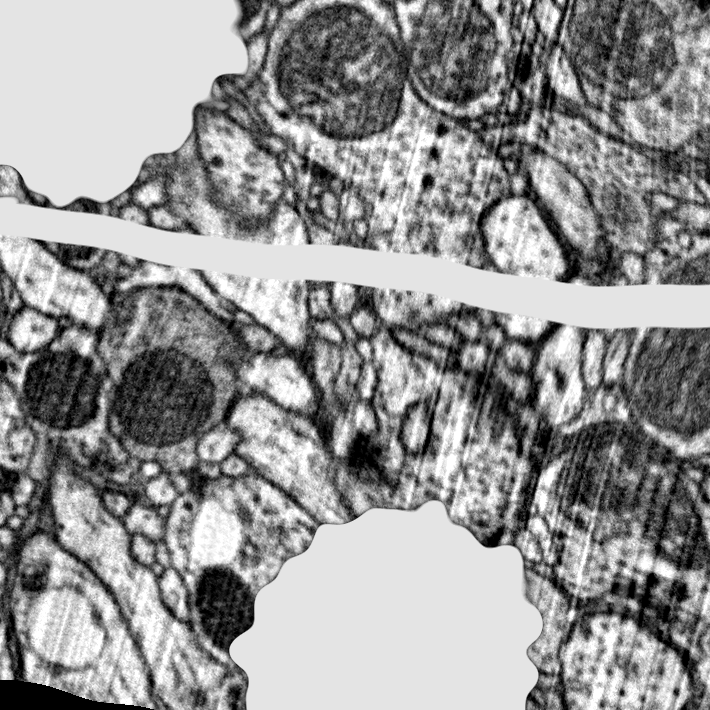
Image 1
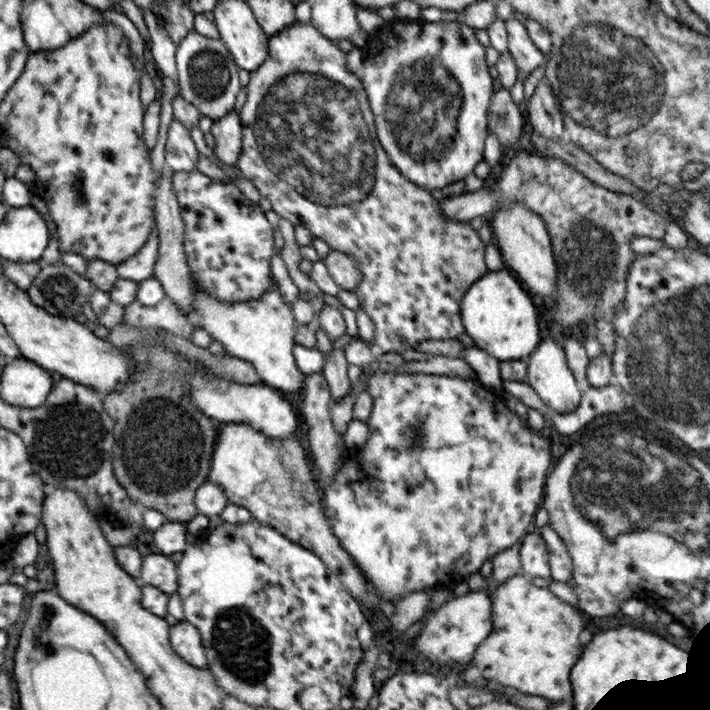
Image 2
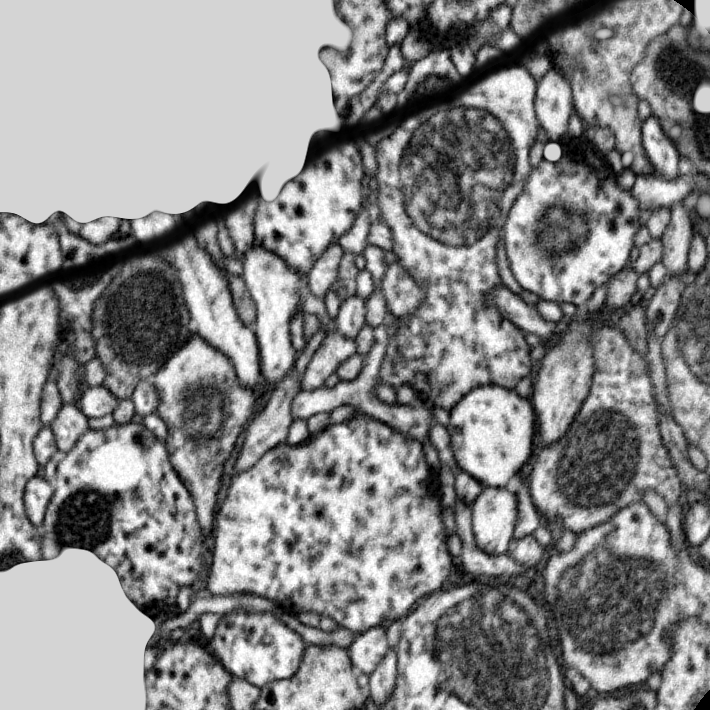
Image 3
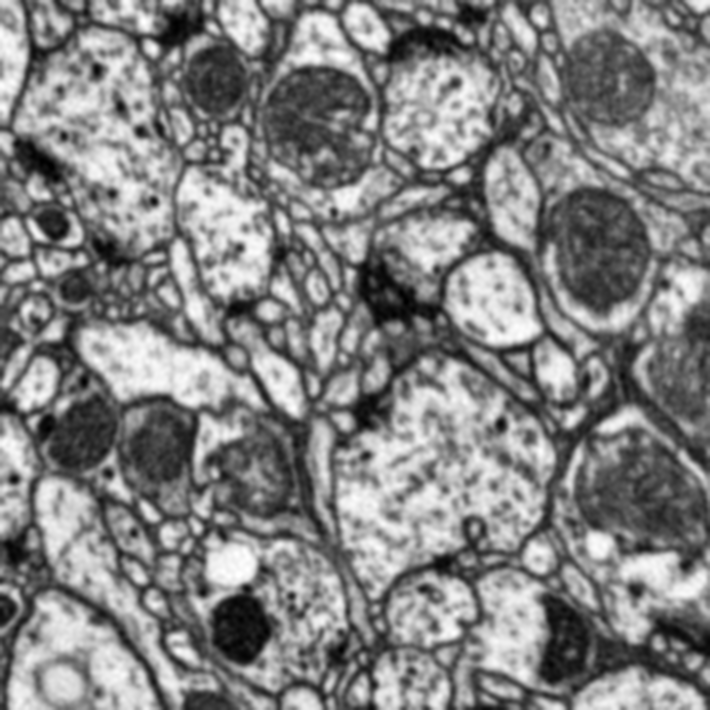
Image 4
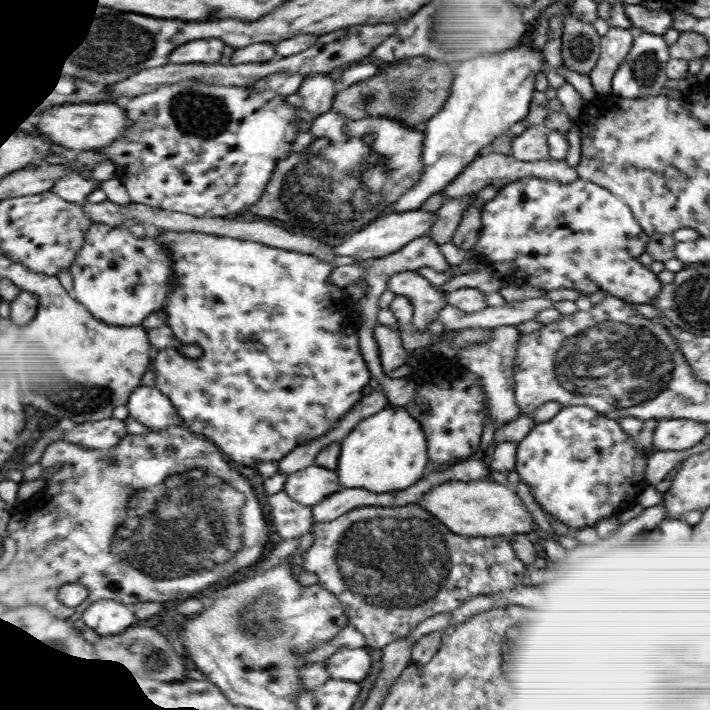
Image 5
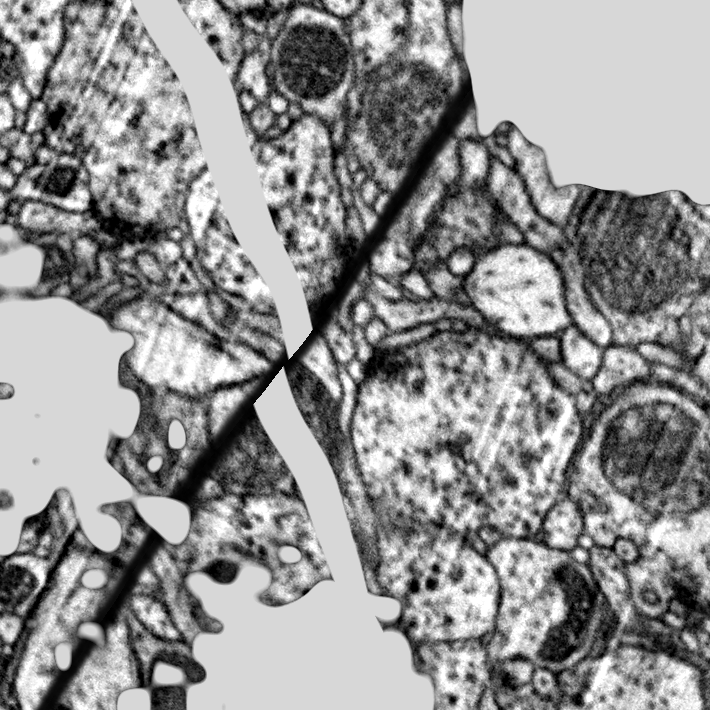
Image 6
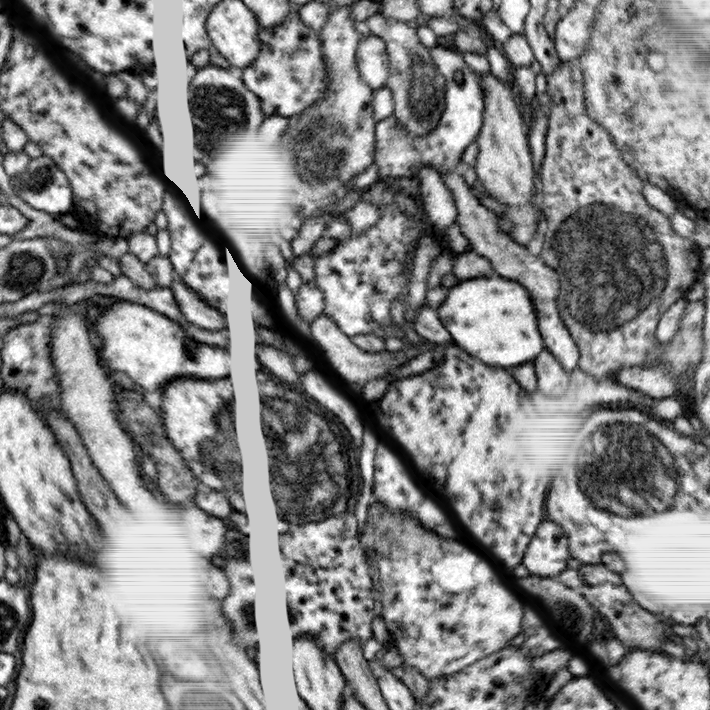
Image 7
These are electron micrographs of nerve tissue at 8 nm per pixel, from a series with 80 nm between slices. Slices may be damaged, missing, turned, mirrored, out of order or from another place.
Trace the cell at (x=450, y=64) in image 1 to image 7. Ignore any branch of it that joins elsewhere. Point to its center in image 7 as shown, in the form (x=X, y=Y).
(x=462, y=118)

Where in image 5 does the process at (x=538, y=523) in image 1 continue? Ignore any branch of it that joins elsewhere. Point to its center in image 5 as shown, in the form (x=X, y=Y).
(x=104, y=434)

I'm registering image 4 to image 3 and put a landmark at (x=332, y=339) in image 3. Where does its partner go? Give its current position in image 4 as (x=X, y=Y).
(x=317, y=327)

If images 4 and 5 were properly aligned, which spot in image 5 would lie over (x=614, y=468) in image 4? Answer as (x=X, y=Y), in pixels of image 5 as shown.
(x=212, y=512)

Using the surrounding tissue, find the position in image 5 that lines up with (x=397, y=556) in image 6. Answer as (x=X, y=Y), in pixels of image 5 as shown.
(x=169, y=243)

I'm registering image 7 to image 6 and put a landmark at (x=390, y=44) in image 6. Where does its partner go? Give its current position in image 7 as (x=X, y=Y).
(x=296, y=90)

